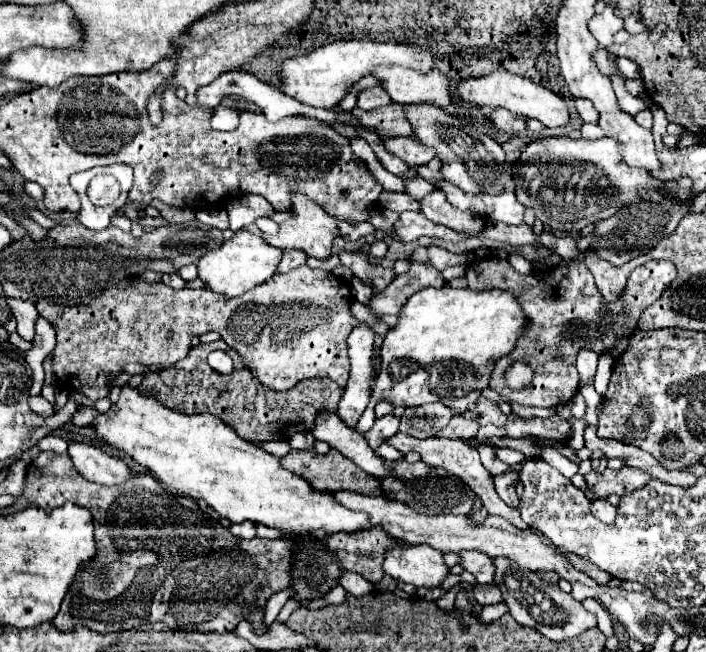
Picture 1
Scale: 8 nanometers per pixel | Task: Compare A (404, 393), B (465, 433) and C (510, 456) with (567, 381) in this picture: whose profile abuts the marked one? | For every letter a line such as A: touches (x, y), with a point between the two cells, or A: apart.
A: touches (518, 336)
B: apart
C: apart

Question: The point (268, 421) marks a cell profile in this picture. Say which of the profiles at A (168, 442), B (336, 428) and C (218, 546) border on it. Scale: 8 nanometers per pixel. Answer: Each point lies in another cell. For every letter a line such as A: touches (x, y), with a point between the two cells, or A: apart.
A: touches (203, 413)
B: touches (316, 416)
C: apart

